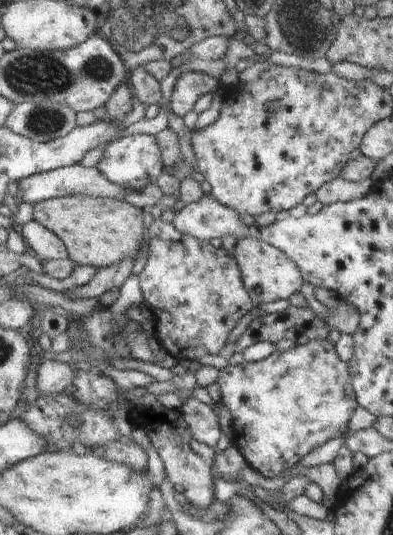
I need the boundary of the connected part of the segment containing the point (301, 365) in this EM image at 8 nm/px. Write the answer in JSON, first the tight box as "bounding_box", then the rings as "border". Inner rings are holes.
{"bounding_box":[217,339,357,479],"border":[[[315,339],[315,341],[304,343],[303,345],[296,344],[286,352],[275,352],[267,359],[258,362],[243,361],[241,364],[226,366],[219,371],[217,383],[221,391],[220,399],[222,403],[225,403],[225,407],[231,411],[231,415],[233,415],[234,439],[232,443],[240,446],[239,451],[245,455],[245,459],[247,459],[252,469],[255,469],[260,475],[269,479],[281,475],[280,473],[285,473],[290,467],[295,467],[305,455],[309,455],[313,449],[319,447],[319,445],[323,445],[323,443],[329,441],[329,439],[337,439],[337,437],[344,435],[345,431],[348,431],[347,422],[349,421],[349,417],[351,417],[353,409],[357,407],[348,364],[343,363],[343,361],[335,355],[334,345],[327,339]]]}

